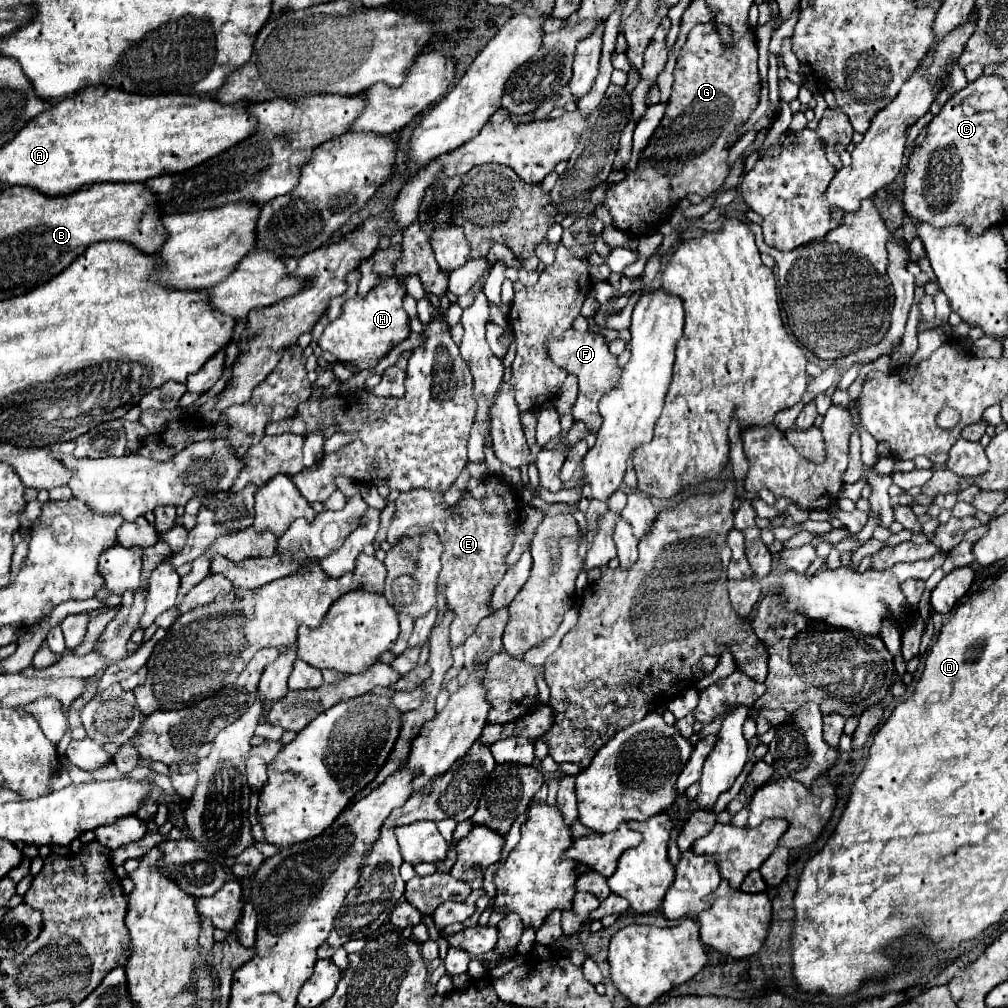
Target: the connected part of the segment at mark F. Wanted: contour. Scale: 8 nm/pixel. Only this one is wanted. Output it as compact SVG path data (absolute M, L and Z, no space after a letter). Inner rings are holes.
M574 328L566 330L562 334L562 338L550 336L546 340L546 348L548 348L548 354L552 356L552 360L556 364L564 364L564 370L578 378L580 392L578 392L578 400L572 408L574 420L582 420L588 430L598 432L600 424L602 424L602 416L598 412L598 400L604 396L604 392L608 392L616 384L616 380L620 376L618 358L608 352L608 344L600 334L594 334L594 332L588 332L588 330L578 332Z

